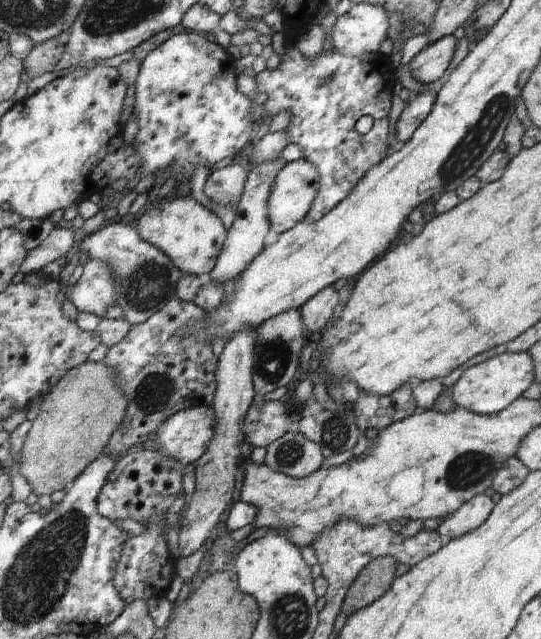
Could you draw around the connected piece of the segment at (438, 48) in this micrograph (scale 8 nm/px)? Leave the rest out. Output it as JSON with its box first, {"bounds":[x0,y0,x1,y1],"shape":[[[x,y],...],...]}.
{"bounds":[409,35,458,84],"shape":[[[447,35],[424,48],[409,63],[414,79],[423,84],[440,80],[452,62],[457,45],[458,40],[453,35]]]}

